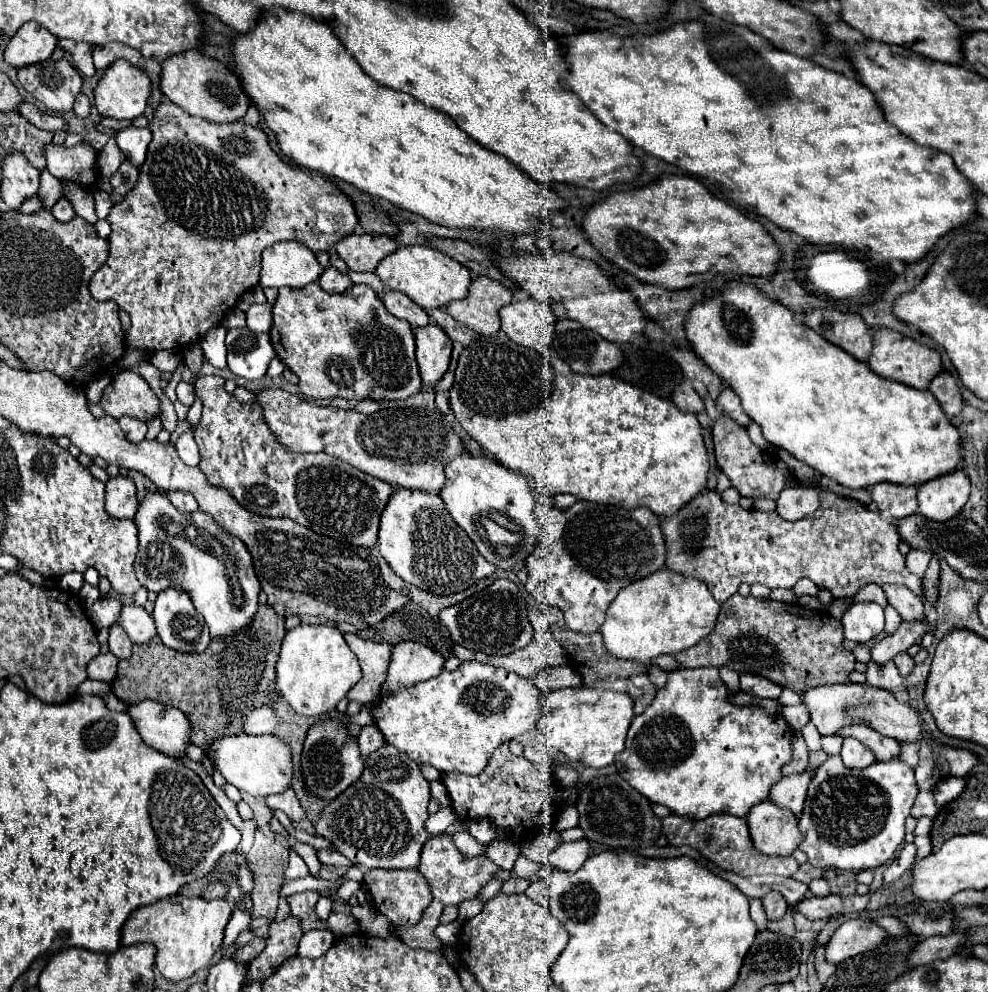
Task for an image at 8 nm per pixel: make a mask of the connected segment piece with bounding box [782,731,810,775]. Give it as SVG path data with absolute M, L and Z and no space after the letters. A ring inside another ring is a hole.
M796 731L792 735L792 749L794 749L794 757L788 765L782 767L782 773L784 775L794 775L794 773L802 773L806 769L810 769L808 765L808 749L806 749L806 743L802 739L802 735Z

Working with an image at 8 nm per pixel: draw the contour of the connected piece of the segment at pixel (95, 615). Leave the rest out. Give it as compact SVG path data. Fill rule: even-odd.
M100 597L92 607L88 607L86 615L92 619L96 629L108 629L118 621L122 613L122 603L112 597Z

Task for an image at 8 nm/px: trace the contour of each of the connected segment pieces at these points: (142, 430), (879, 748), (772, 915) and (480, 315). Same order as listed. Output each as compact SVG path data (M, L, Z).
M120 417L118 423L120 423L120 429L124 431L126 439L130 439L132 443L138 443L146 437L146 423L144 421L138 421L134 417Z
M854 725L854 727L844 727L842 731L838 731L840 737L854 737L858 741L862 741L866 747L870 747L870 751L874 751L874 757L876 761L880 763L886 763L886 761L892 761L892 759L898 759L900 755L900 745L890 739L890 737L882 737L878 735L876 731L872 731L870 727L864 727L864 725Z
M770 891L766 897L762 897L762 905L768 919L782 919L788 911L788 903L786 899L782 899L782 895L778 895L778 891Z
M478 277L470 285L470 293L462 301L452 301L446 311L462 325L480 335L496 335L500 331L498 311L514 301L514 293L500 281Z

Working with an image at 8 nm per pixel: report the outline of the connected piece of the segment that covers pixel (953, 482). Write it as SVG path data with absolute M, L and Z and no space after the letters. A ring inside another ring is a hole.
M962 467L918 485L920 513L932 521L948 521L960 515L970 495L970 479Z

